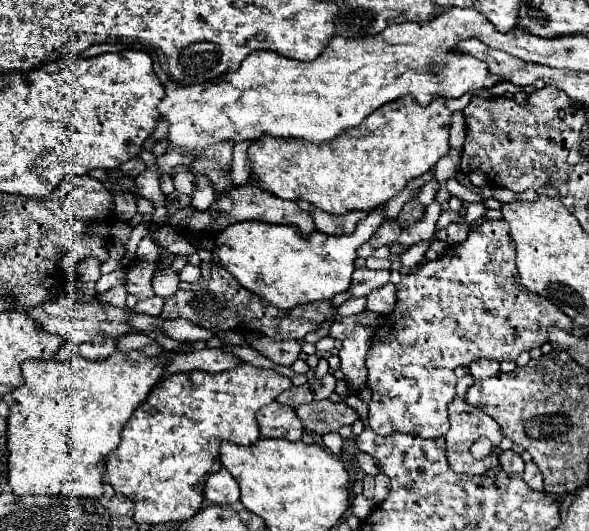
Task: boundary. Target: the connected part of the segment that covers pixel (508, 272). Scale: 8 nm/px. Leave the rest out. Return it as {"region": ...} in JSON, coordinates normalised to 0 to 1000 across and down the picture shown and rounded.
{"region":[[[820,416],[820,420],[813,420],[810,435],[800,435],[796,446],[786,458],[759,465],[756,476],[749,476],[735,492],[725,492],[708,514],[691,514],[691,518],[681,522],[681,533],[674,537],[674,574],[671,574],[664,593],[650,597],[650,605],[647,605],[643,620],[637,623],[637,635],[630,642],[630,657],[623,665],[623,702],[626,702],[623,729],[630,729],[630,736],[633,736],[633,751],[626,759],[626,804],[640,819],[660,819],[664,812],[681,812],[681,815],[705,815],[705,819],[722,823],[722,827],[752,823],[762,812],[759,763],[772,748],[772,702],[769,702],[769,695],[779,691],[779,687],[796,687],[803,676],[813,676],[813,672],[840,676],[840,680],[857,680],[857,676],[874,680],[888,661],[902,661],[908,653],[919,653],[929,642],[929,616],[935,616],[935,612],[952,616],[952,620],[969,620],[973,616],[969,601],[959,589],[952,589],[949,578],[942,578],[932,563],[895,548],[881,533],[878,499],[874,499],[874,461],[868,458],[861,420],[854,420],[854,416]]]}

